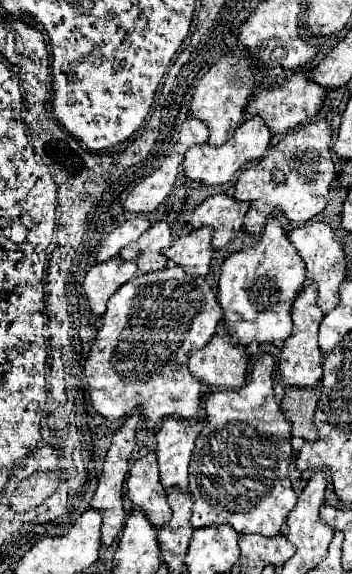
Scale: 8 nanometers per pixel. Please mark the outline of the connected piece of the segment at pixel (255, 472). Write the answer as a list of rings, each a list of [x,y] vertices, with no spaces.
[[[263,354],[253,366],[249,384],[239,390],[217,390],[205,400],[207,430],[201,432],[189,464],[193,528],[231,524],[239,534],[277,536],[297,502],[287,476],[291,422],[273,396],[273,366],[275,358]]]

